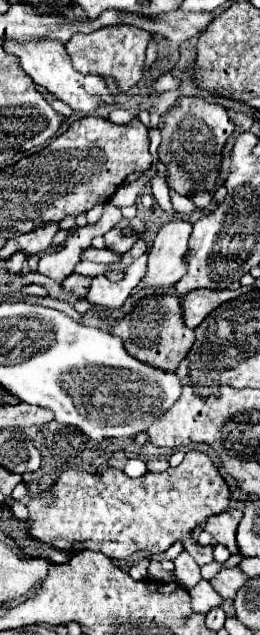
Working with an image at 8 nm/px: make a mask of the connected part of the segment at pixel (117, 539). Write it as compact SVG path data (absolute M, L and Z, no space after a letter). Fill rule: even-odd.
M187 451L179 467L169 467L163 473L145 473L137 479L117 469L107 469L97 475L67 469L55 485L27 503L27 525L37 541L69 553L93 549L111 559L125 559L137 551L159 555L179 541L196 563L205 565L214 561L214 547L199 545L191 533L195 525L225 511L231 503L231 491L209 455ZM49 493L57 497L51 507L43 503L43 497Z

